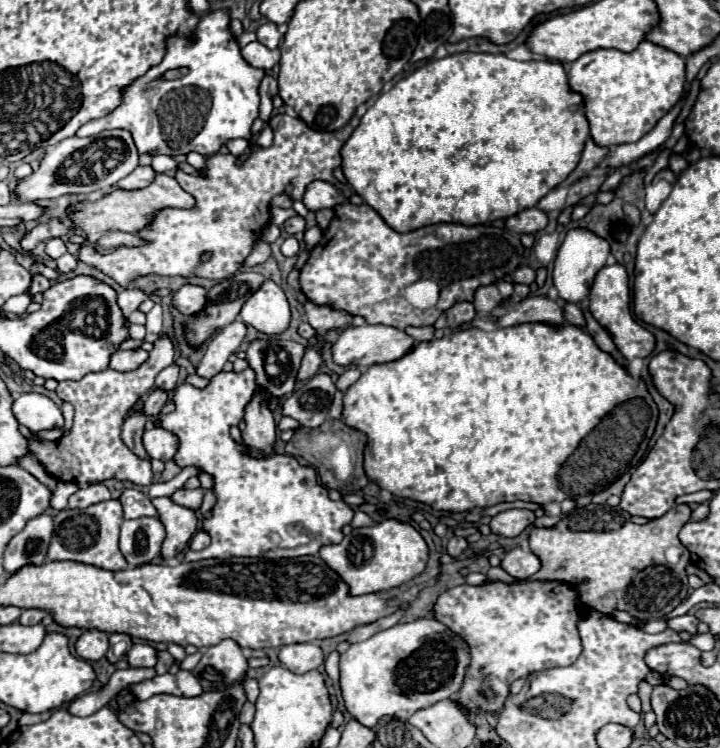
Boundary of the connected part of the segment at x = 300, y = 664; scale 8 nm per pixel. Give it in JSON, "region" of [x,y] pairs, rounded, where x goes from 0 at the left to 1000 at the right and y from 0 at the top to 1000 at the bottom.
{"region":[[[407,860],[390,865],[388,884],[407,900],[426,900],[449,889],[451,876],[438,860]]]}

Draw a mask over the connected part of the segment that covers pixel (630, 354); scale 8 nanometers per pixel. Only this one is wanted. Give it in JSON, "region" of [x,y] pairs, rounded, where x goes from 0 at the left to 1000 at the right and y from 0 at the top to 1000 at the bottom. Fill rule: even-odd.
{"region":[[[860,352],[838,357],[829,365],[829,370],[826,370],[824,381],[821,381],[818,416],[832,429],[832,434],[849,448],[851,459],[857,461],[857,467],[865,472],[865,477],[871,483],[885,480],[885,477],[896,480],[910,469],[910,451],[876,424],[874,405],[876,405],[876,394],[874,394],[874,370],[871,370],[868,357],[860,354]]]}

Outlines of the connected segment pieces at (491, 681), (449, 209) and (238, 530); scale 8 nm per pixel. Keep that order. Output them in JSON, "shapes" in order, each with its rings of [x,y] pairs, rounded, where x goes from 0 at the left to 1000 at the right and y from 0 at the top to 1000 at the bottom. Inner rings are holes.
{"shapes":[[[[682,777],[674,782],[635,782],[610,795],[601,811],[604,828],[613,830],[626,846],[640,852],[651,862],[654,884],[649,889],[649,902],[640,921],[632,929],[632,940],[640,943],[651,956],[665,951],[693,956],[707,932],[707,918],[715,908],[729,908],[740,897],[754,897],[765,892],[796,889],[807,870],[807,852],[801,833],[810,822],[810,806],[799,782],[785,777],[729,777],[729,779],[696,779]]],[[[638,71],[624,74],[610,82],[596,82],[568,103],[551,108],[540,122],[529,124],[521,138],[501,156],[499,170],[482,186],[474,199],[474,226],[479,231],[482,245],[493,253],[493,258],[515,274],[532,295],[554,311],[568,311],[588,301],[601,298],[640,298],[640,301],[668,301],[690,293],[704,293],[726,279],[743,277],[751,263],[757,263],[765,253],[788,239],[788,234],[801,223],[813,186],[818,183],[818,167],[810,154],[810,132],[796,124],[788,114],[785,90],[774,82],[715,82],[701,74],[682,71]]],[[[340,493],[340,496],[335,496],[335,499],[329,499],[329,496],[307,496],[307,499],[301,499],[301,501],[290,509],[290,515],[288,515],[288,517],[282,517],[282,520],[274,520],[274,517],[260,515],[260,512],[254,512],[254,515],[243,517],[243,520],[240,520],[240,533],[238,533],[238,536],[243,539],[243,547],[240,547],[235,555],[224,555],[226,574],[232,574],[232,576],[238,576],[240,582],[246,582],[246,584],[249,584],[249,603],[243,606],[240,616],[243,616],[249,624],[274,624],[274,627],[279,627],[279,630],[290,632],[290,635],[296,638],[296,643],[299,643],[296,656],[299,656],[301,672],[299,672],[299,678],[293,680],[293,691],[282,694],[282,710],[285,710],[285,713],[290,713],[290,718],[293,718],[293,729],[290,729],[288,734],[282,734],[282,737],[257,737],[257,750],[279,750],[279,747],[318,747],[318,745],[404,747],[404,745],[415,745],[415,742],[440,742],[446,731],[451,731],[451,729],[468,729],[471,723],[476,723],[476,705],[479,705],[479,702],[485,702],[485,699],[488,699],[488,694],[490,694],[490,680],[488,680],[482,672],[457,667],[457,656],[454,656],[454,651],[451,651],[451,648],[446,648],[446,646],[443,646],[440,630],[438,630],[435,624],[415,622],[415,619],[410,616],[410,611],[404,611],[404,608],[376,608],[374,614],[363,614],[363,616],[360,616],[360,614],[349,614],[346,608],[335,608],[335,598],[332,598],[332,595],[321,587],[321,579],[318,579],[318,576],[321,576],[321,571],[324,571],[324,568],[332,568],[332,563],[340,557],[340,544],[351,536],[351,528],[354,528],[357,523],[363,523],[363,525],[365,525],[365,531],[368,531],[368,536],[371,536],[371,544],[374,544],[376,549],[388,547],[390,536],[388,536],[385,531],[376,531],[376,525],[371,525],[368,520],[363,520],[363,517],[357,515],[354,496],[351,496],[351,493]]]]}

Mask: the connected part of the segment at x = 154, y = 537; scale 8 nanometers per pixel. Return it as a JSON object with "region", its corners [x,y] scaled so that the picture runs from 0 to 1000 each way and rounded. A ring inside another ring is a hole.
{"region":[[[196,691],[171,697],[165,734],[174,750],[185,758],[210,753],[221,745],[224,726],[229,721],[229,707],[218,691]]]}

